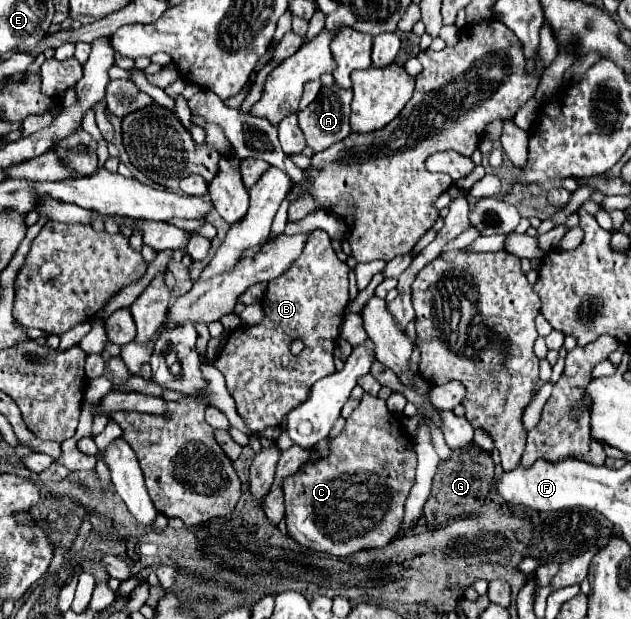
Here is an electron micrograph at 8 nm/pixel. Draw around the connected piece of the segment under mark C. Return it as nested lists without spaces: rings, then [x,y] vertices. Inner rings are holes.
[[[365,393],[343,431],[331,439],[329,455],[283,479],[287,535],[305,549],[335,557],[389,545],[403,521],[405,499],[415,483],[415,465],[413,441],[403,437],[399,419],[387,411],[383,399]]]

